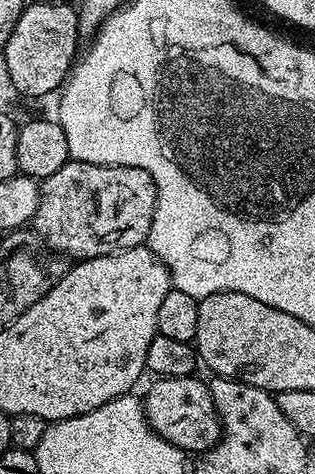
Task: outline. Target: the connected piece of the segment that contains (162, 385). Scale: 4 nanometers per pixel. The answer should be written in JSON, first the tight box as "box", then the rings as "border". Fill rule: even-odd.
{"box":[144,375,222,454],"border":[[[197,375],[184,378],[163,376],[155,379],[155,384],[144,395],[146,421],[150,423],[150,429],[187,454],[209,452],[222,439],[222,419],[212,402],[210,385],[205,379],[198,379]]]}

